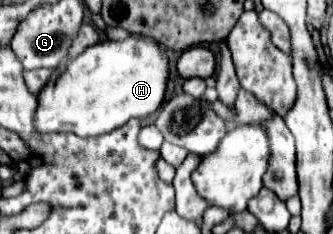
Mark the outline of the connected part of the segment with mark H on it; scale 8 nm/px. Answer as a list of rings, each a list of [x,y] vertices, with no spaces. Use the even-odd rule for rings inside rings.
[[[127,36],[121,42],[101,40],[69,62],[63,72],[55,72],[53,84],[39,96],[37,132],[73,132],[89,138],[109,134],[129,118],[143,118],[159,110],[169,82],[169,56],[153,38]]]

